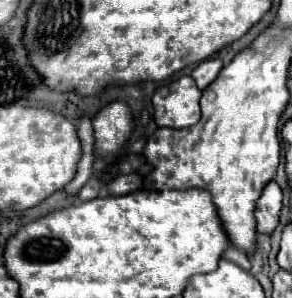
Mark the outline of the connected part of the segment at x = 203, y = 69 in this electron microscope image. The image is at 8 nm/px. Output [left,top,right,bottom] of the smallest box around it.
[192,58,222,90]

